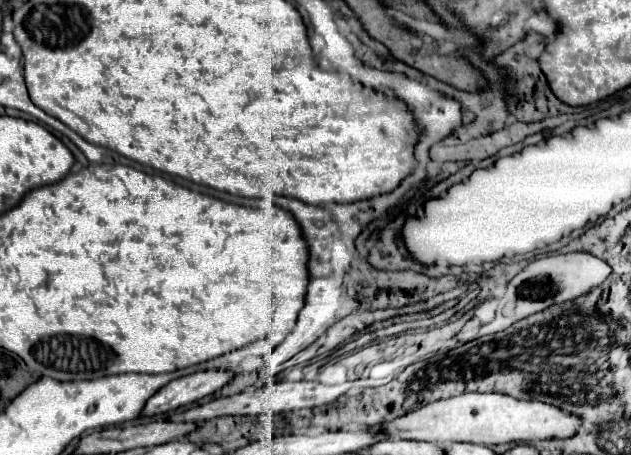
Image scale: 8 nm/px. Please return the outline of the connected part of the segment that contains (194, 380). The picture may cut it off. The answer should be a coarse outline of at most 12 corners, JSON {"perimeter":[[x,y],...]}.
{"perimeter":[[199,370],[169,382],[141,416],[165,414],[223,388],[233,370]]}

